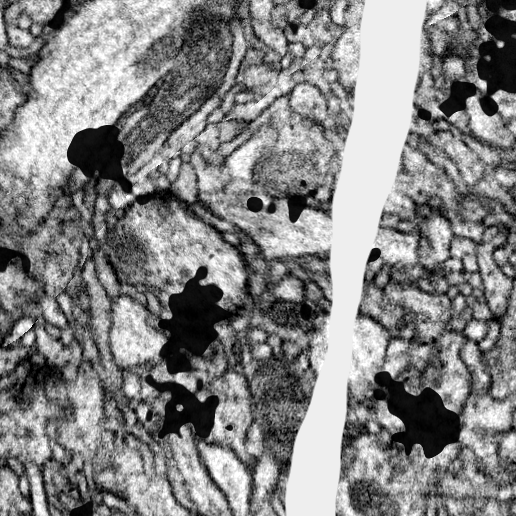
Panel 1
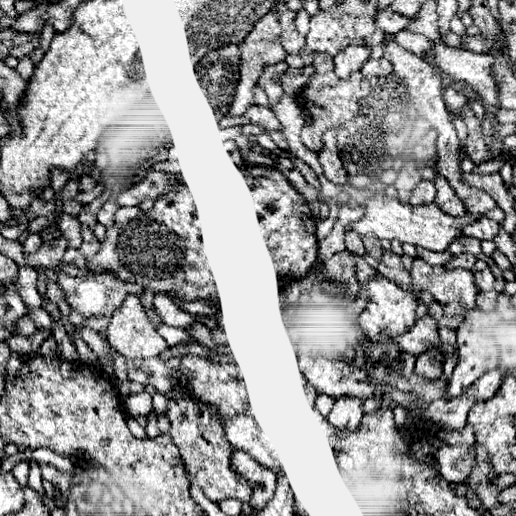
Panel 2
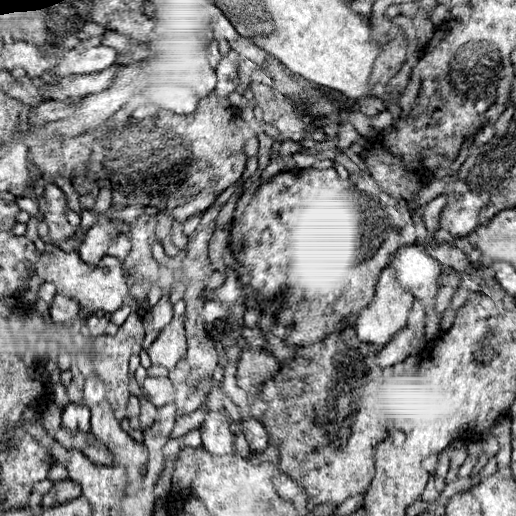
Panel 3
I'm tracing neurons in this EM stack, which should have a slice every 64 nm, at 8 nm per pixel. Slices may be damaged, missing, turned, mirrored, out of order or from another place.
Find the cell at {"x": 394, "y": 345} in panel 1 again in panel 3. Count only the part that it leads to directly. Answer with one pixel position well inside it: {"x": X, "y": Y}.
{"x": 160, "y": 392}

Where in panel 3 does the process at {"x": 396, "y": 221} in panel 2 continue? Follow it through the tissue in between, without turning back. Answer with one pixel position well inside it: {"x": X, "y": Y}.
{"x": 105, "y": 288}

